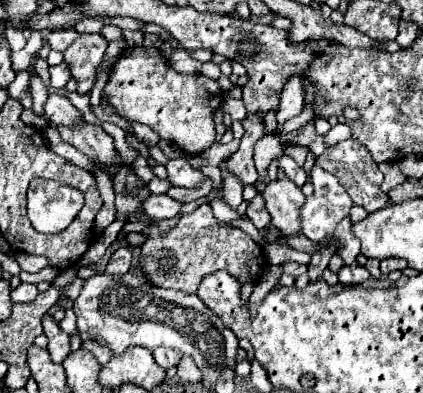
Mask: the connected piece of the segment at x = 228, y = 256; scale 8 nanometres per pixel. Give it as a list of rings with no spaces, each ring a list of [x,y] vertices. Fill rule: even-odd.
[[[204,203],[180,217],[178,225],[170,231],[148,229],[146,241],[140,245],[140,269],[148,283],[164,289],[176,289],[184,293],[196,293],[200,281],[212,271],[228,271],[240,285],[258,283],[260,275],[270,267],[266,255],[258,243],[254,243],[242,229],[220,225],[212,215],[212,207]]]

